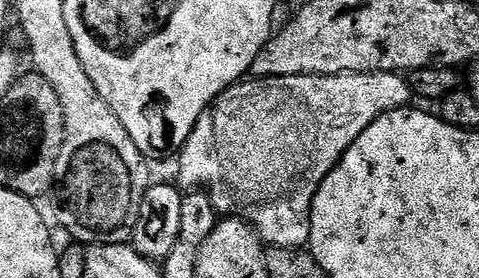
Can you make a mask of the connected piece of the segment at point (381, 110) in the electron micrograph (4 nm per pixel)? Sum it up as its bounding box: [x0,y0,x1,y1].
[186,73,412,250]

